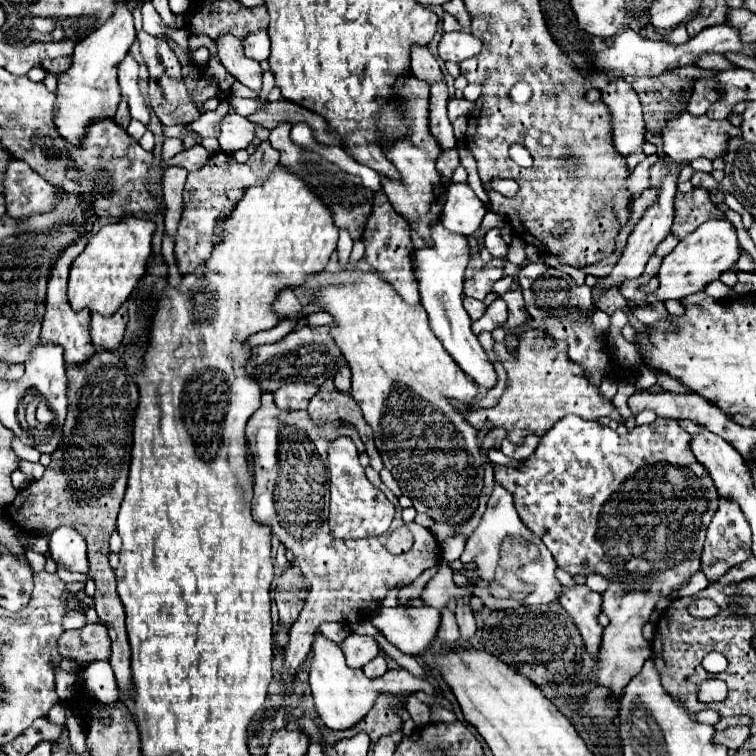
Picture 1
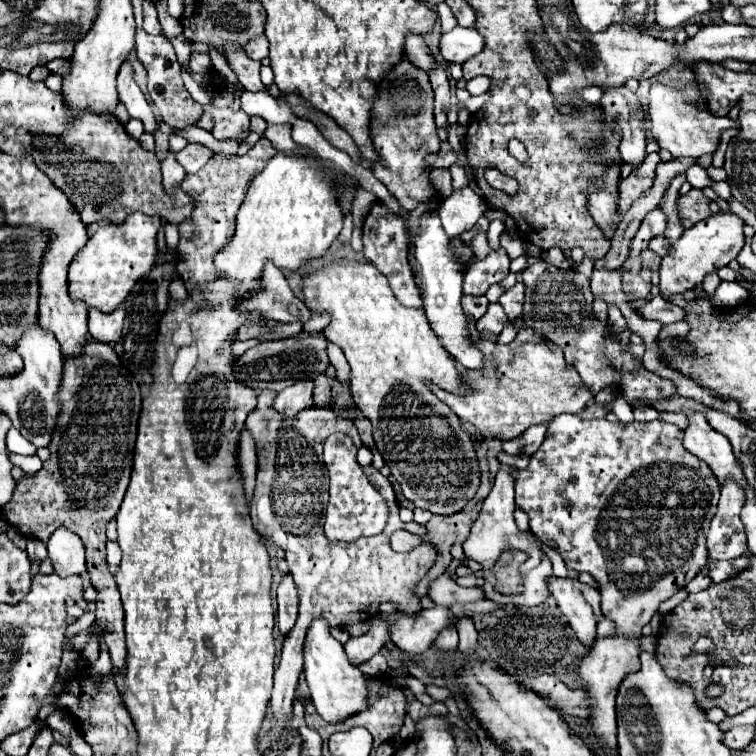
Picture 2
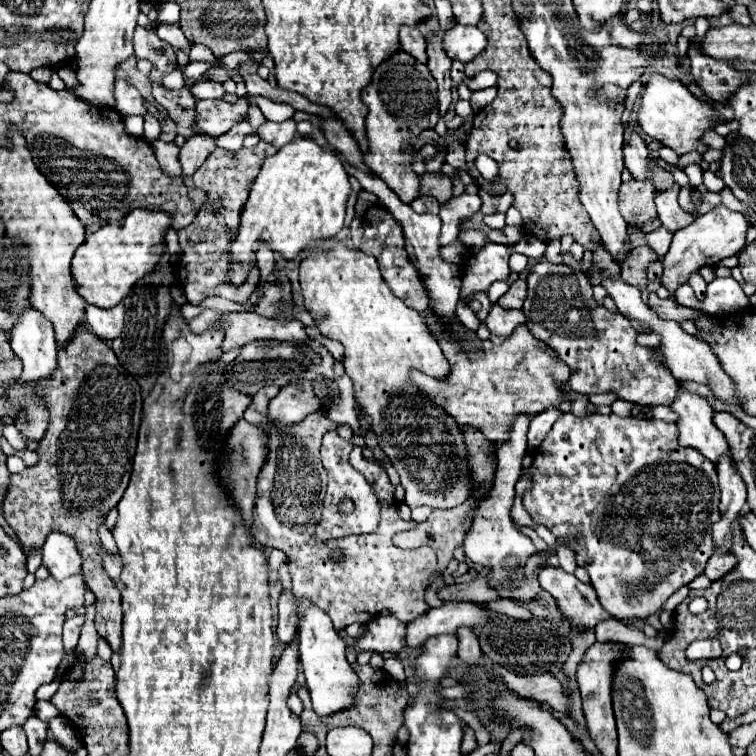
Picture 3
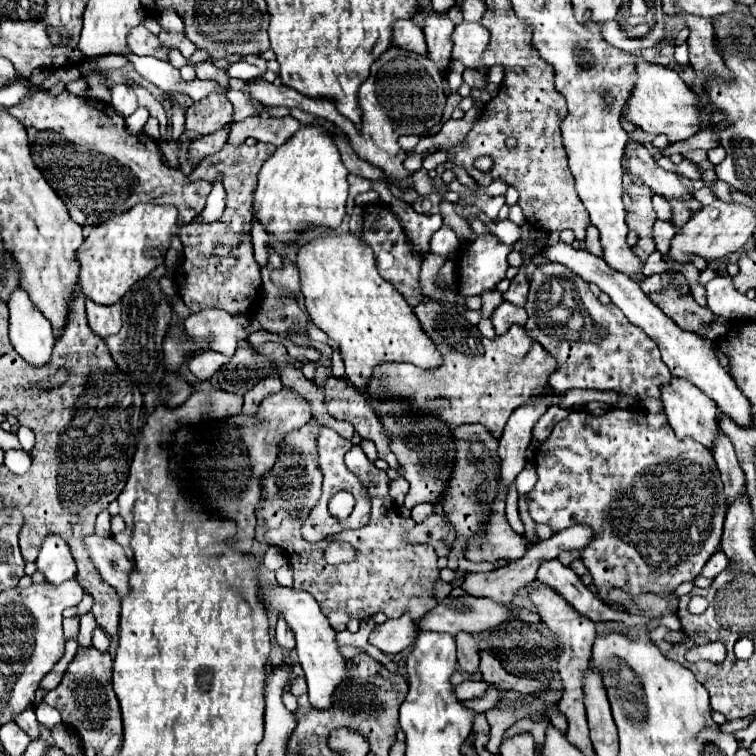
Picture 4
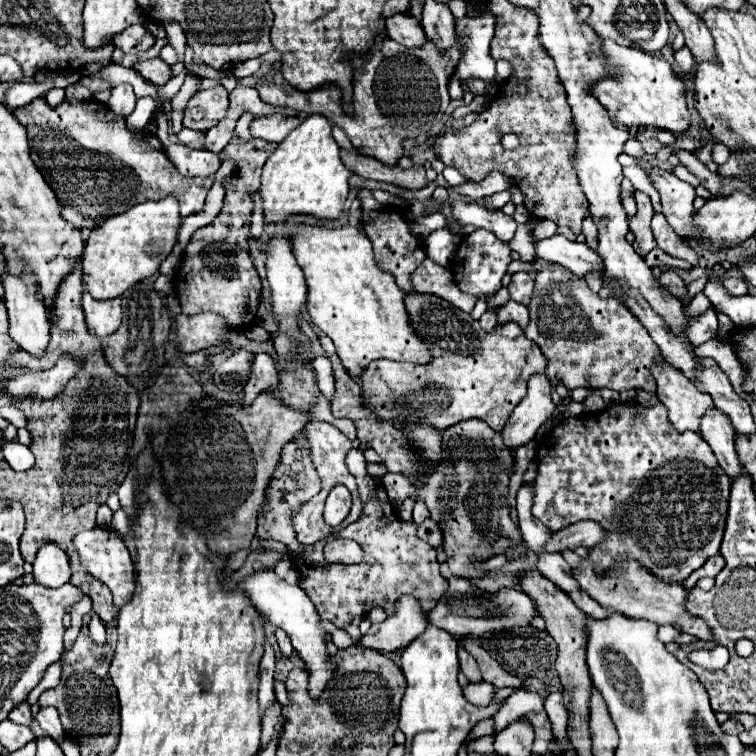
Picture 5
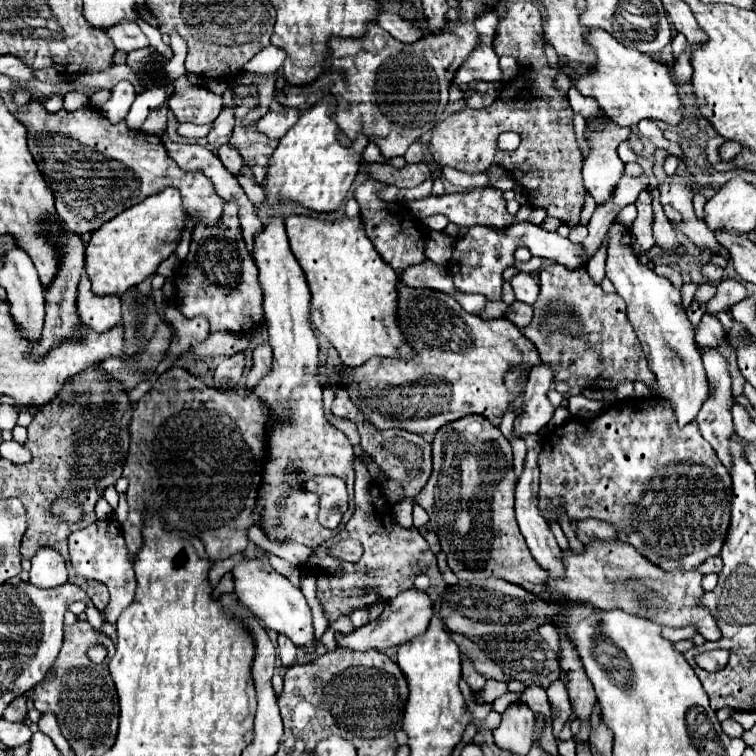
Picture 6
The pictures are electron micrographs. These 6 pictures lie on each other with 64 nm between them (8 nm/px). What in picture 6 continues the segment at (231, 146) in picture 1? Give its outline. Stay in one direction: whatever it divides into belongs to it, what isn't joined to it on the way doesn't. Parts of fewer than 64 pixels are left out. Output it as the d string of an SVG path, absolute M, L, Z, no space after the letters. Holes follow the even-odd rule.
M186 76L174 80L174 94L168 100L168 106L178 122L192 124L210 124L222 112L222 96L212 94L204 86L188 84Z

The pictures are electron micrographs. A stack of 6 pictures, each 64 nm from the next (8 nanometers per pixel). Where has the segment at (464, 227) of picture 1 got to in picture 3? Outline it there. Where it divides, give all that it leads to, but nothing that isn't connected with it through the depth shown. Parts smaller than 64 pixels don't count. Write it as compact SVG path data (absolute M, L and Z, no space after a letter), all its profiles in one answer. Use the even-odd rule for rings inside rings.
M460 194L452 198L448 204L442 206L442 232L440 232L440 246L446 246L458 238L458 226L464 218L470 218L476 210L480 210L482 198L478 194Z

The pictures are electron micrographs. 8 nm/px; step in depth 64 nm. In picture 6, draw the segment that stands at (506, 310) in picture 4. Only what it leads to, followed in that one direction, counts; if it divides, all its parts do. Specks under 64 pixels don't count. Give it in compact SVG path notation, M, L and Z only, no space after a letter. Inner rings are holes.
M514 302L510 306L510 310L504 314L504 318L514 322L518 328L526 328L532 322L532 306L528 306L524 302Z

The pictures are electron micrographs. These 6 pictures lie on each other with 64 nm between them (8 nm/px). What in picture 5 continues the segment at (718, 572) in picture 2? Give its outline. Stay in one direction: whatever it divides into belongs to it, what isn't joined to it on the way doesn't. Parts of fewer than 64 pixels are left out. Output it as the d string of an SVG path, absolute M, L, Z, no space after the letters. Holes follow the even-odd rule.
M716 554L714 558L708 558L706 564L702 568L698 568L696 572L692 572L688 578L694 578L694 584L696 584L702 576L716 576L722 568L724 568L724 558L720 554Z

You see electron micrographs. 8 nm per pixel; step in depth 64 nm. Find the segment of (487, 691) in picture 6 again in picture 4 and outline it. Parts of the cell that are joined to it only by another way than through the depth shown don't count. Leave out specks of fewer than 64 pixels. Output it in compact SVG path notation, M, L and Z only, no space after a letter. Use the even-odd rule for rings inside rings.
M466 680L460 686L456 686L456 694L460 696L460 700L482 698L486 690L488 690L488 684L484 680Z

